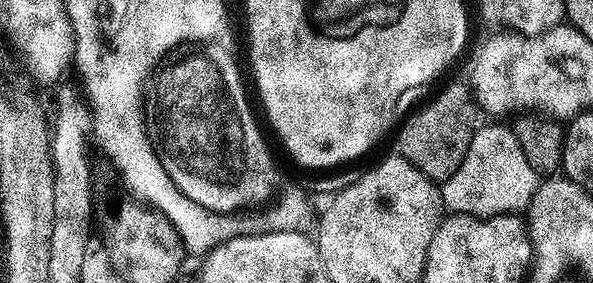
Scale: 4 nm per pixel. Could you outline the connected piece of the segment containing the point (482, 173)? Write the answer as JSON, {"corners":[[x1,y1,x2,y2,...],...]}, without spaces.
{"corners":[[481,125,474,133,460,168,443,183,442,203,451,213,474,215,477,218,521,211,529,205,538,183,536,174,522,174,522,170,522,149,513,129,509,125]]}

